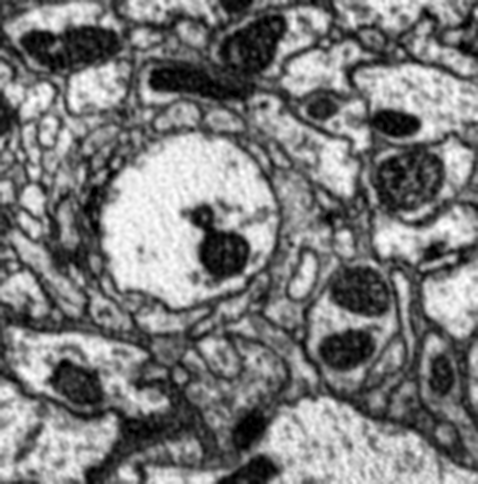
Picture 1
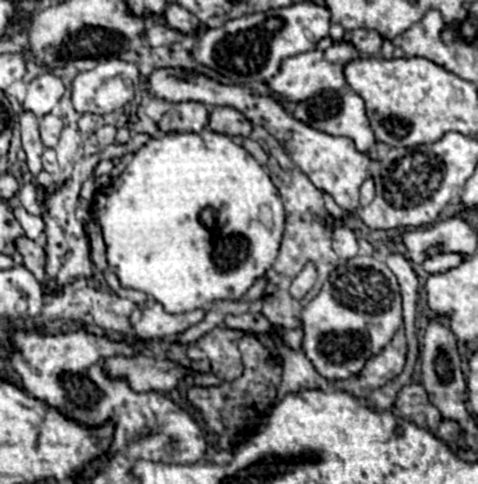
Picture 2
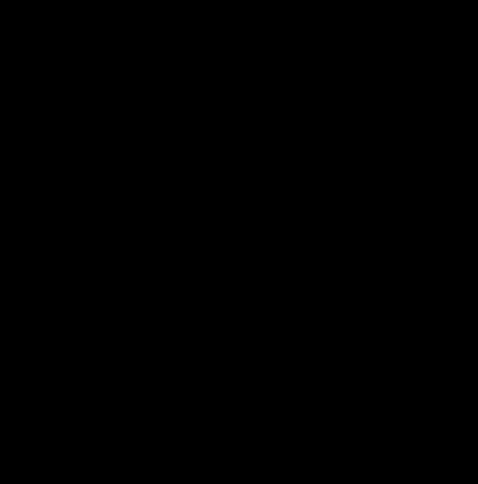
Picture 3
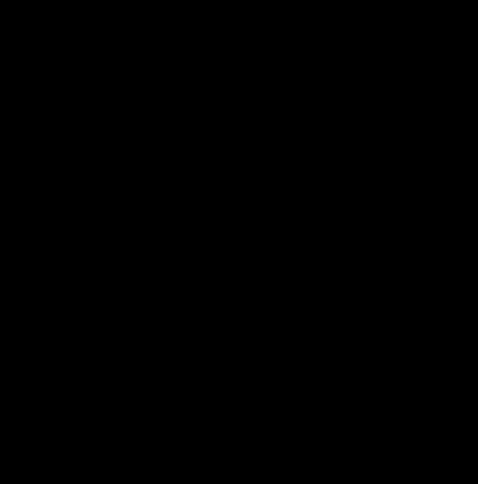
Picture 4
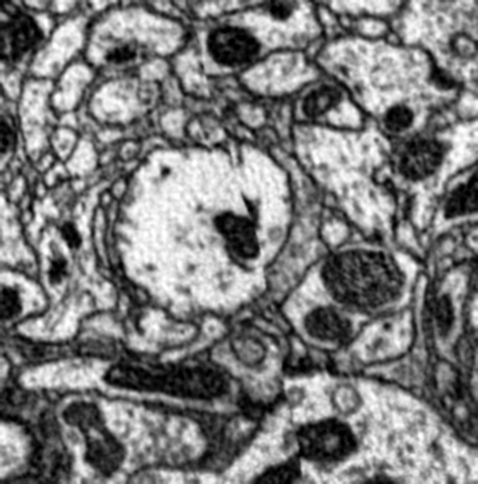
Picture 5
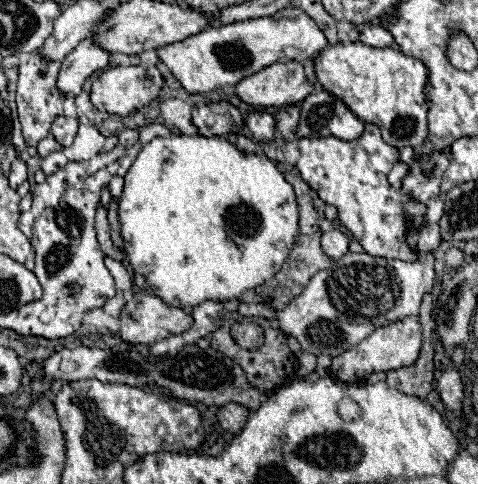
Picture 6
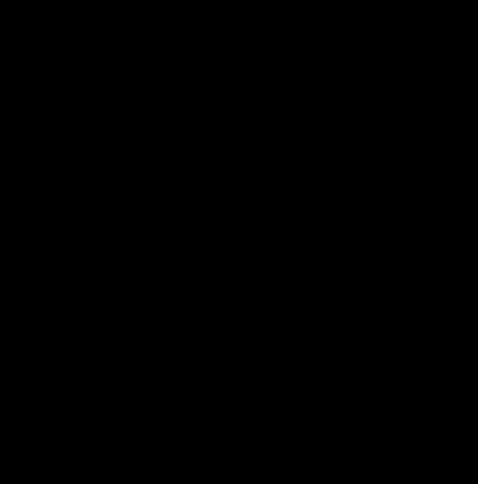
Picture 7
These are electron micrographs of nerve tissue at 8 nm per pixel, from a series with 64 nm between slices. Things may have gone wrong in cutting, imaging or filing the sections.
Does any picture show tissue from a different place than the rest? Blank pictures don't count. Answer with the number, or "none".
none

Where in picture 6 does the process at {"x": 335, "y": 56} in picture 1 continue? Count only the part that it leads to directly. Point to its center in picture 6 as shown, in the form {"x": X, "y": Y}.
{"x": 284, "y": 84}

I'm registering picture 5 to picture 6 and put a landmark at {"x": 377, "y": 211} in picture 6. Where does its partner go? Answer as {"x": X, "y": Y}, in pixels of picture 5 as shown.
{"x": 374, "y": 200}

